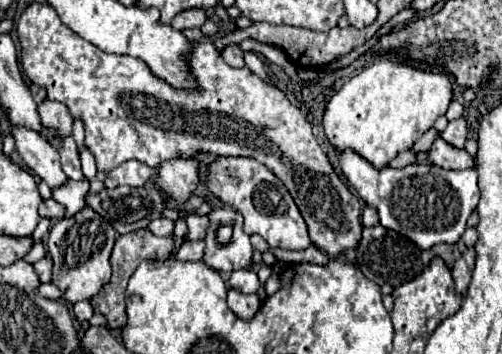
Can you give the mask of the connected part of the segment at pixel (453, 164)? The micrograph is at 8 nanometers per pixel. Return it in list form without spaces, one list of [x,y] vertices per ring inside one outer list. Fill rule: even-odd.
[[[442,138],[434,140],[428,152],[428,160],[432,160],[434,166],[440,166],[444,170],[464,170],[474,166],[474,160],[468,156],[466,150],[458,150],[448,142],[444,142]]]

